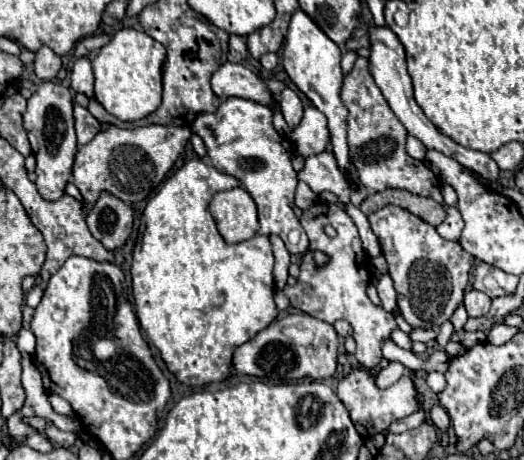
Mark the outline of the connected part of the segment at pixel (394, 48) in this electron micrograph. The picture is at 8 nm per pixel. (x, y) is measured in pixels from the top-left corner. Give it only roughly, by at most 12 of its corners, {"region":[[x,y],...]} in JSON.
{"region":[[370,29],[370,73],[384,99],[426,147],[498,183],[498,165],[442,135],[412,95],[404,47]]}

